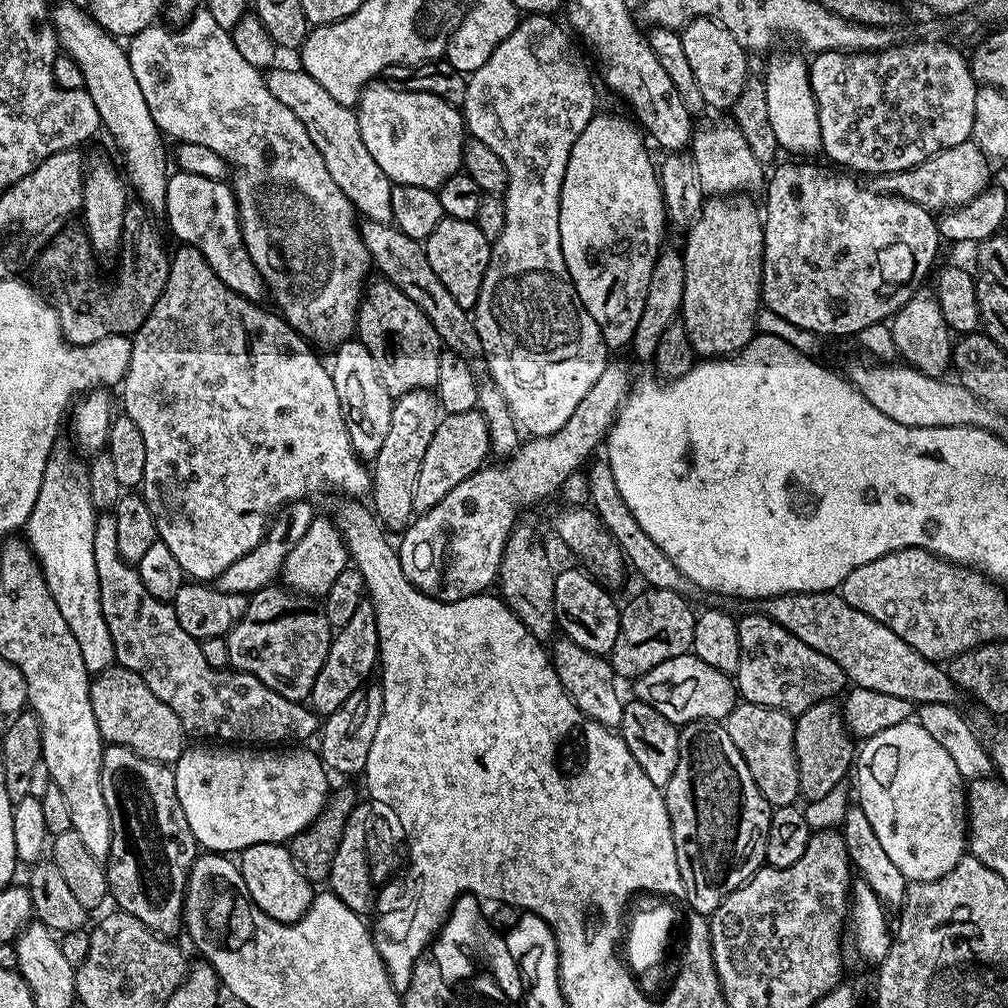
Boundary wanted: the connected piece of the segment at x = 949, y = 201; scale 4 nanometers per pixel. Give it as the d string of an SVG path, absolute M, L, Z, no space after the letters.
M970 139L958 146L950 146L938 154L926 158L926 162L922 162L913 168L907 168L901 172L889 172L877 175L875 177L876 184L874 183L874 188L877 192L886 192L889 196L901 196L929 210L947 210L970 202L979 192L985 191L989 187L988 167L990 167L988 157L984 156L980 147Z

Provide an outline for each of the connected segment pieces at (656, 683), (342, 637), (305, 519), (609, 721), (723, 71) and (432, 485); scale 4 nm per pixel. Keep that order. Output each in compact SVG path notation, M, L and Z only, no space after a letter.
M695 654L670 658L662 662L662 666L654 666L654 670L650 670L646 675L635 677L634 684L636 684L635 699L648 701L654 706L654 710L658 710L658 714L662 714L671 724L677 726L683 726L695 720L723 721L738 703L738 693L733 677L722 670L714 670L714 666L706 666L706 662L702 662L702 658L698 658Z
M365 602L358 606L358 610L354 610L354 615L350 622L346 622L346 626L335 629L326 662L322 662L322 670L318 670L318 678L314 678L314 686L307 698L311 711L320 718L334 714L334 710L338 710L338 706L342 706L342 702L346 702L346 698L354 694L354 690L364 687L371 677L368 675L377 671L379 659L380 639L376 610L371 603Z
M307 499L296 500L293 504L288 504L280 509L272 517L272 522L269 524L268 532L262 538L262 542L258 542L258 546L254 546L254 550L250 550L250 554L238 558L238 562L234 562L234 566L226 566L223 574L216 577L214 587L223 592L243 596L269 587L275 581L272 579L275 576L277 579L283 573L284 563L290 550L294 550L294 546L298 546L302 534L306 534L306 530L310 530L314 509L308 503Z
M567 638L557 639L551 645L550 655L554 670L558 674L558 682L562 682L566 694L576 703L578 710L582 710L582 714L602 726L619 729L625 701L620 700L620 692L616 689L618 677L613 672L611 663L601 653L582 650L578 642Z
M694 18L680 32L682 47L686 58L690 61L690 70L694 70L694 78L698 81L698 90L702 90L705 105L711 108L730 110L734 102L738 102L738 94L742 94L744 84L749 77L749 53L716 20L710 18Z
M480 411L447 414L430 438L430 447L426 450L426 458L422 458L422 470L418 470L418 486L414 486L413 513L419 514L438 506L458 482L470 478L479 468L485 467L484 460L490 456L490 434L483 414Z

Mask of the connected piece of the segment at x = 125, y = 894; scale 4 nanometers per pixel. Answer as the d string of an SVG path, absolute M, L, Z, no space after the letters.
M107 745L102 754L102 798L106 798L106 810L110 810L112 841L110 842L110 854L106 861L106 871L108 873L108 890L111 899L113 901L116 899L115 907L126 914L134 914L134 918L138 918L138 922L142 922L150 931L155 932L157 936L161 938L175 937L175 932L181 931L182 928L184 888L188 884L188 875L198 855L198 845L194 834L190 830L190 822L186 822L186 814L182 814L182 802L178 802L175 771L167 764L159 764L134 754L134 750L130 750L126 746Z

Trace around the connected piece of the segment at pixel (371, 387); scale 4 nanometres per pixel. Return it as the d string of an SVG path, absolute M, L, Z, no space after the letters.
M349 338L335 349L336 365L330 371L334 378L334 390L338 390L338 402L342 406L342 418L346 422L346 430L350 434L350 442L360 459L372 461L382 450L382 441L390 430L390 414L394 397L386 390L380 375L367 350L360 339Z

